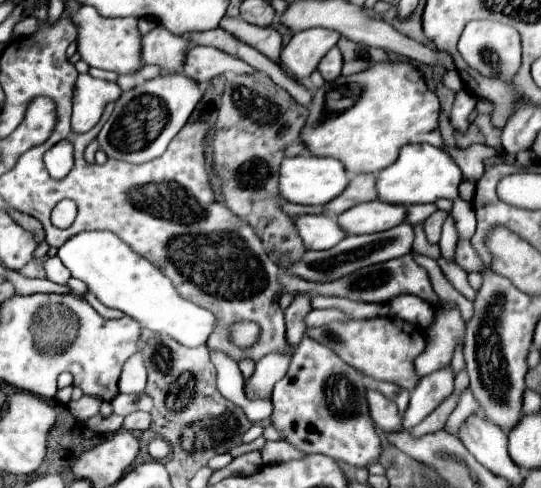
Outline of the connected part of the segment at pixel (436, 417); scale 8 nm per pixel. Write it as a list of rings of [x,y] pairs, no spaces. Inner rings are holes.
[[[455,390],[453,394],[449,394],[421,424],[417,424],[409,434],[415,436],[415,438],[421,438],[423,434],[429,434],[429,432],[435,432],[435,430],[441,430],[445,428],[445,422],[449,418],[449,414],[455,410],[455,406],[459,404],[459,398],[461,398],[463,390]]]

